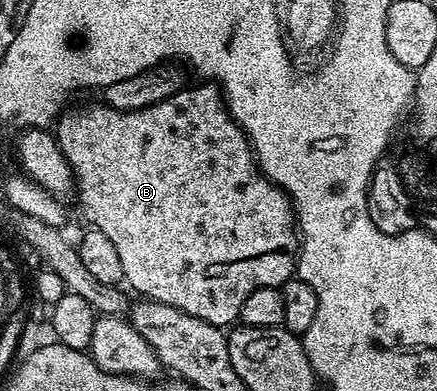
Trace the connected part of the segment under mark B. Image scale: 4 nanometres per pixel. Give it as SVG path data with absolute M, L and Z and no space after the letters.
M204 81L199 84L201 87L192 87L192 85L185 86L184 90L171 95L169 99L158 101L149 107L143 107L137 111L119 111L113 107L105 105L103 102L97 101L93 107L80 107L77 111L68 111L56 123L54 134L56 137L56 144L62 149L62 153L66 157L66 161L72 170L72 178L74 180L75 194L80 194L80 211L84 214L84 219L95 230L106 233L106 237L110 237L110 241L114 241L114 246L118 249L118 257L122 261L122 273L124 274L124 283L127 286L132 286L137 291L137 296L144 299L153 299L162 305L170 305L174 309L178 309L182 313L190 313L190 317L198 317L202 321L210 321L210 325L224 329L229 325L235 324L240 317L240 310L242 309L242 301L246 301L246 297L250 297L250 293L254 293L254 289L262 289L263 287L278 287L284 286L287 279L293 278L296 275L296 260L300 250L300 240L298 238L298 224L296 221L296 212L292 210L292 201L282 188L271 183L270 180L264 176L264 172L260 170L260 165L256 161L256 156L252 154L252 144L248 141L248 136L245 135L244 130L236 124L232 119L231 113L228 111L228 105L224 102L223 94L219 86L213 85L211 82Z

